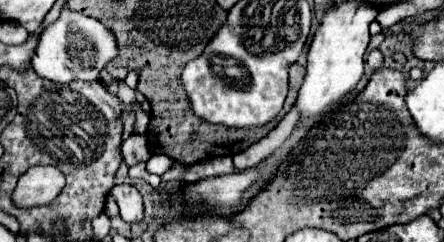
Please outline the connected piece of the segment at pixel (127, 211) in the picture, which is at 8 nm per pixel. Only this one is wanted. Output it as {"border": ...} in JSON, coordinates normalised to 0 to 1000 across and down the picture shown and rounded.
{"border":[[[275,756],[275,764],[257,764],[248,806],[257,814],[257,831],[270,855],[270,897],[284,921],[302,921],[315,913],[324,897],[324,855],[320,855],[320,806],[311,798],[311,781],[302,764]]]}

